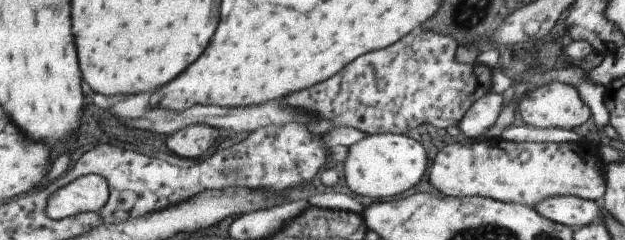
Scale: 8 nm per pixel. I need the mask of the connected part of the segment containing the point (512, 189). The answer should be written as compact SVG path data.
M487 137L477 141L466 141L461 140L458 143L457 138L448 140L445 139L438 143L439 149L432 159L431 166L427 167L428 182L429 184L438 191L438 193L443 193L447 197L465 197L465 196L475 196L484 197L487 199L493 199L493 201L499 201L499 203L512 203L519 204L520 206L532 207L535 203L547 199L547 197L555 197L555 195L571 195L571 197L581 197L583 199L587 198L594 202L601 202L605 191L605 181L603 181L603 165L601 162L601 150L593 149L593 147L588 145L580 144L579 142L565 142L565 143L555 143L555 142L511 142L505 141L499 137Z

